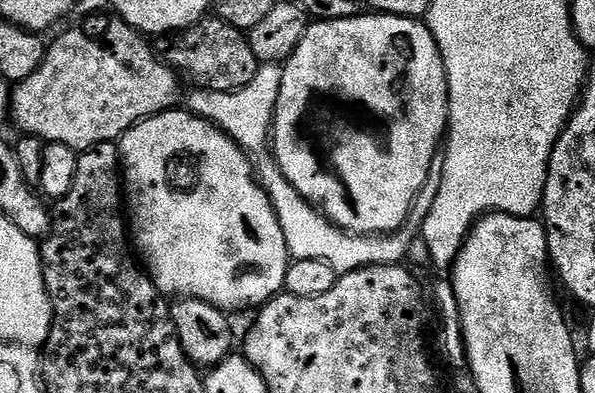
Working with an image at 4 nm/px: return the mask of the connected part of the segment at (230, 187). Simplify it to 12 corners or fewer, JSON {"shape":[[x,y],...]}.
{"shape":[[186,109],[118,140],[129,235],[163,296],[284,290],[252,156]]}

